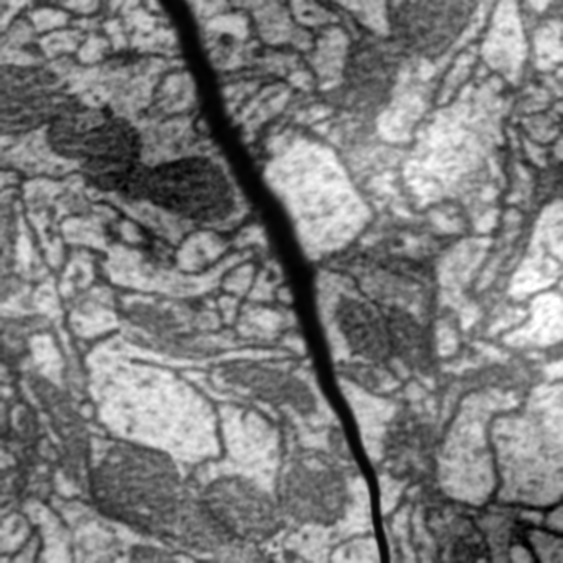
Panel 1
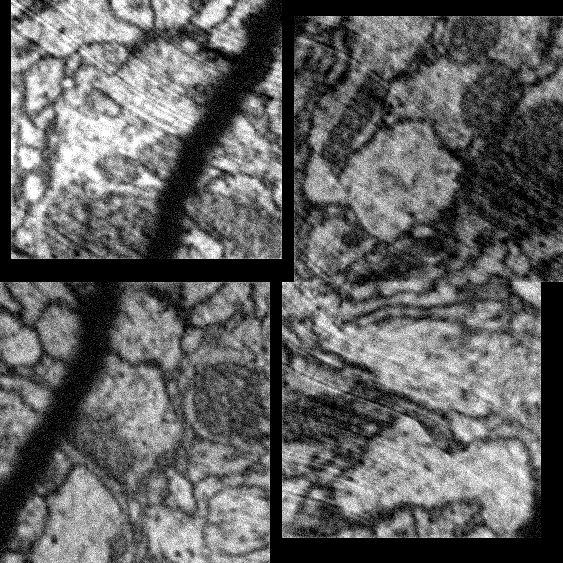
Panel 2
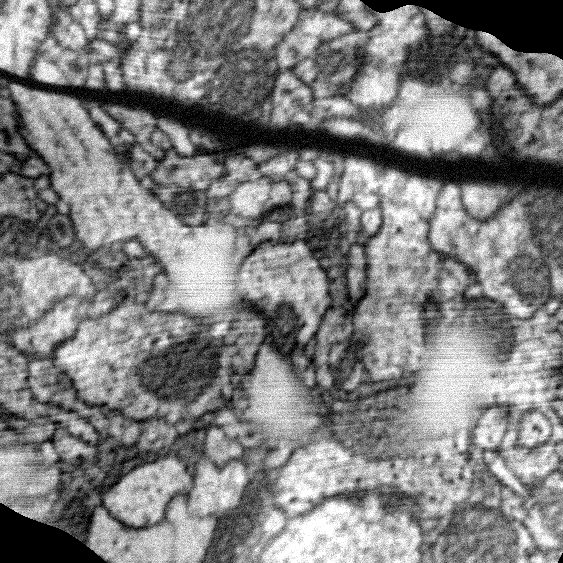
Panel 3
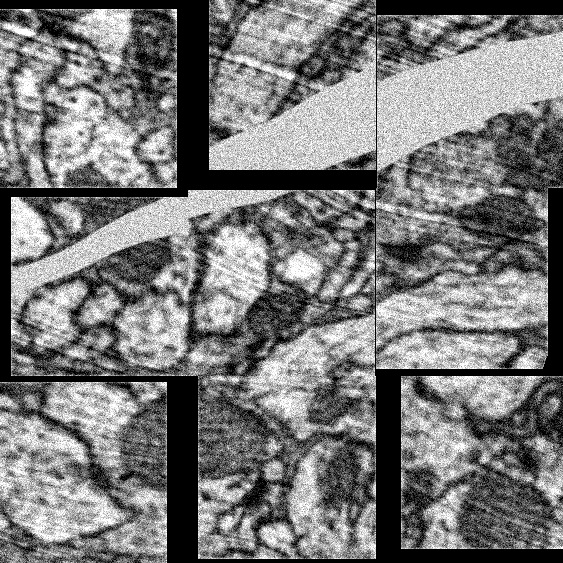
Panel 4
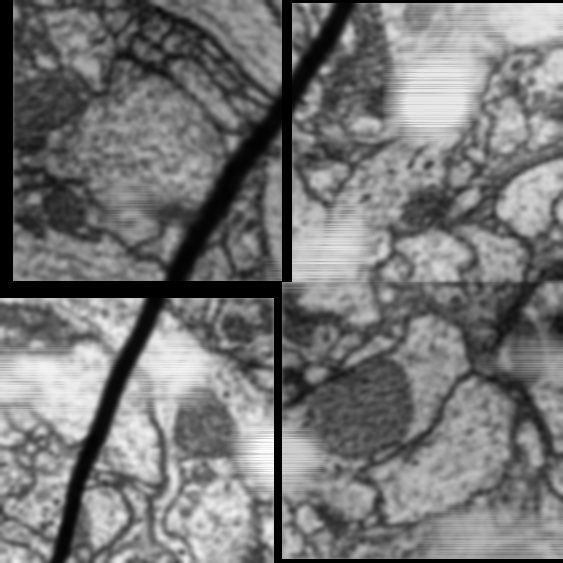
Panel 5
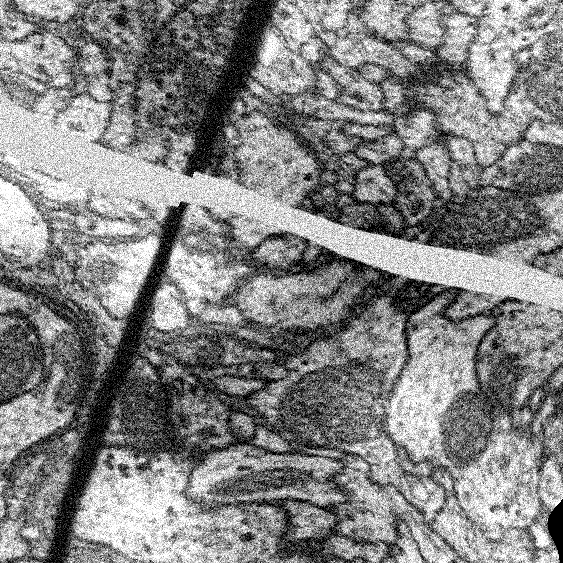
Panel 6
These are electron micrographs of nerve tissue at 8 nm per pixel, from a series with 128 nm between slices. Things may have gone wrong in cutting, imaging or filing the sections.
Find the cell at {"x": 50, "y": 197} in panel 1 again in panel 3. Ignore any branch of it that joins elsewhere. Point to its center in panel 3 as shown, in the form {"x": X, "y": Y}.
{"x": 291, "y": 95}

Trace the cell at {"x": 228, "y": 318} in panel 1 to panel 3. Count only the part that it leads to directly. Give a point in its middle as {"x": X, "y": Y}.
{"x": 306, "y": 168}

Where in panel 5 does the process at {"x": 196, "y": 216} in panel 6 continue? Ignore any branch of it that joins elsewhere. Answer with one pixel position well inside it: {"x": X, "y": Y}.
{"x": 399, "y": 181}

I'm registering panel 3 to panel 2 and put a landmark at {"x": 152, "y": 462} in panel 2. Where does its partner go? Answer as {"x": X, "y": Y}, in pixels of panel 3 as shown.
{"x": 435, "y": 451}

